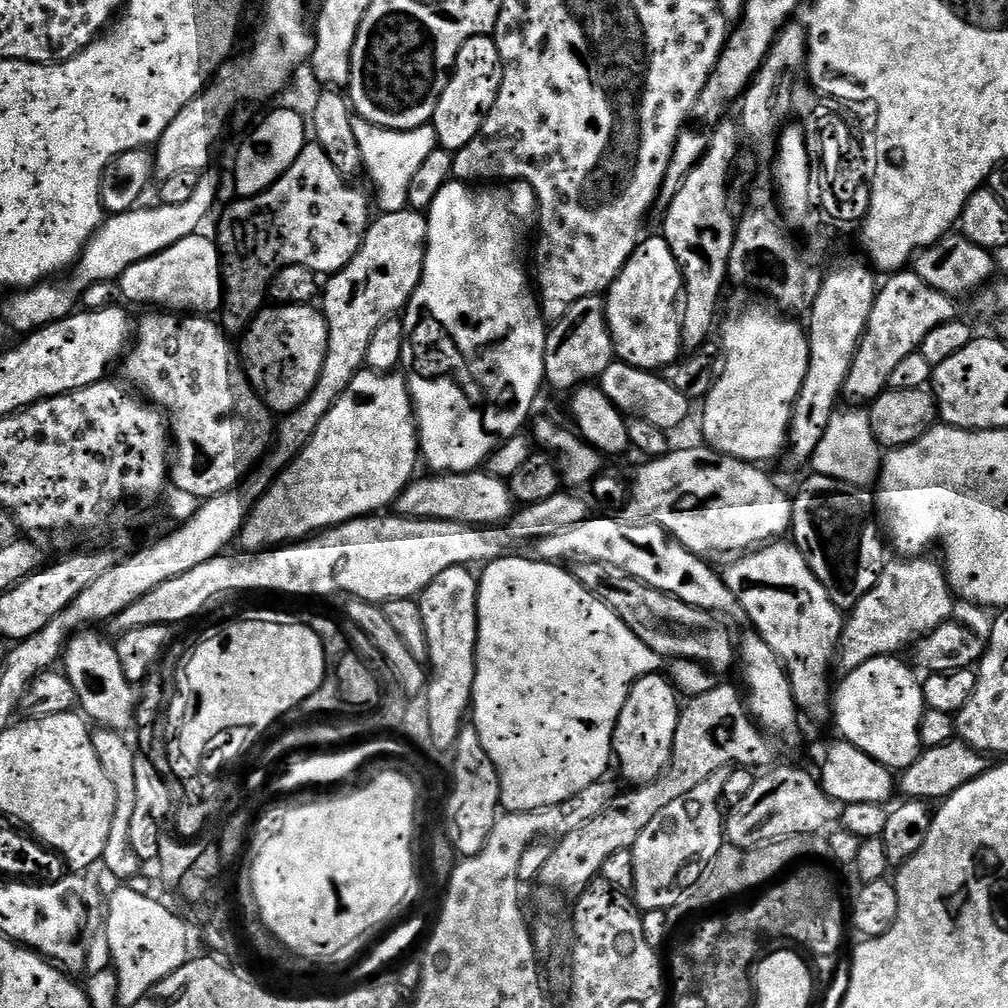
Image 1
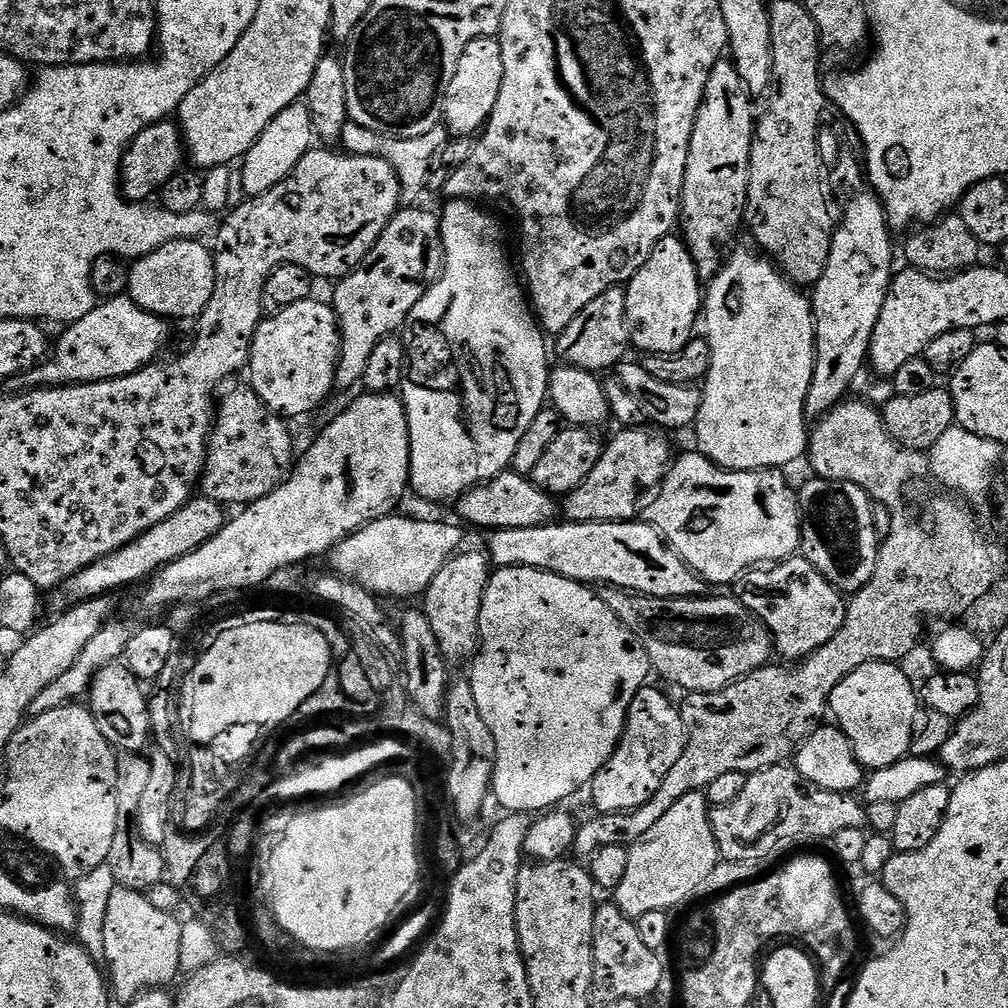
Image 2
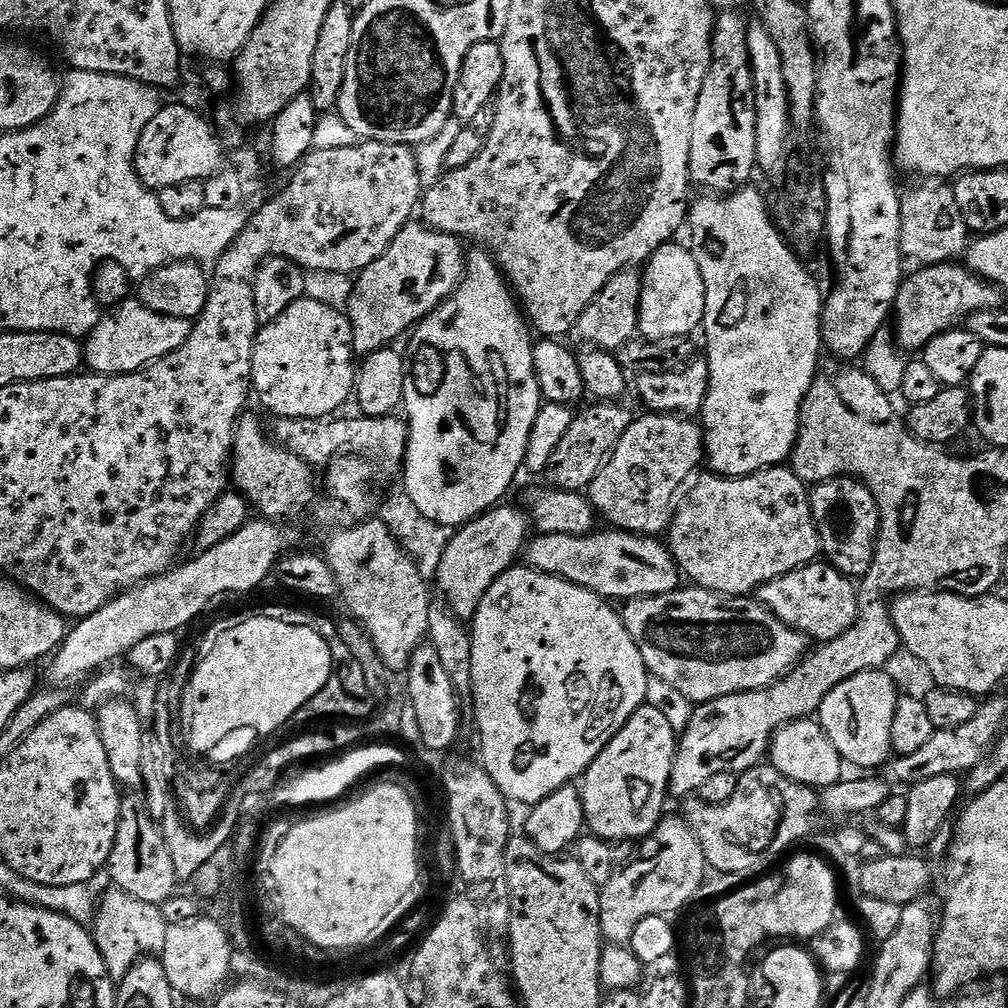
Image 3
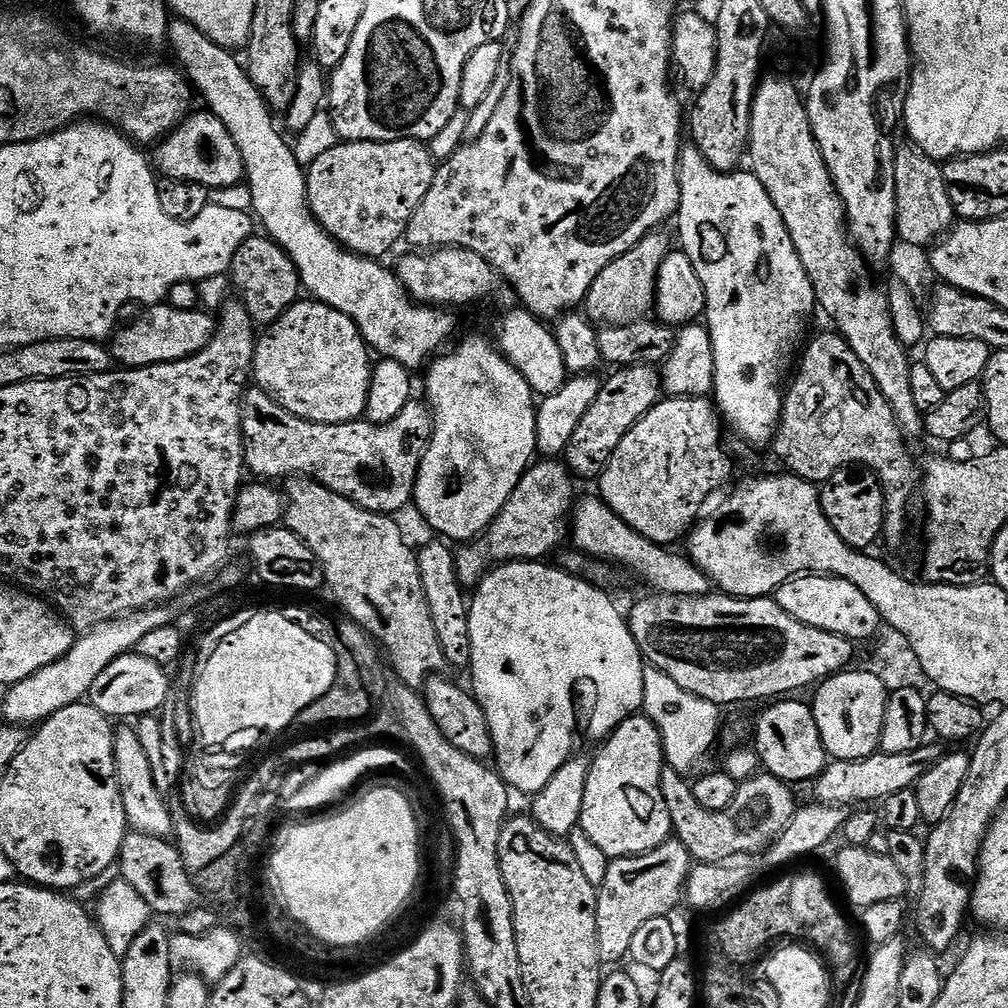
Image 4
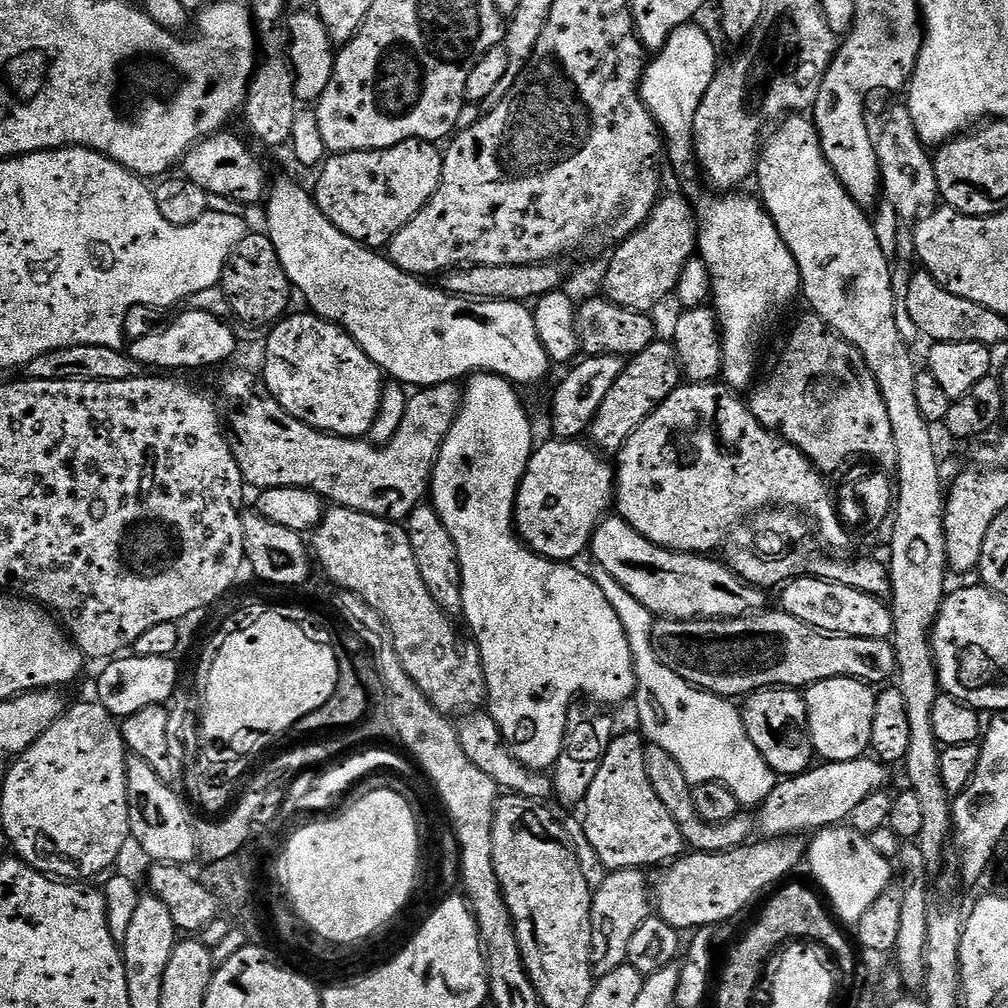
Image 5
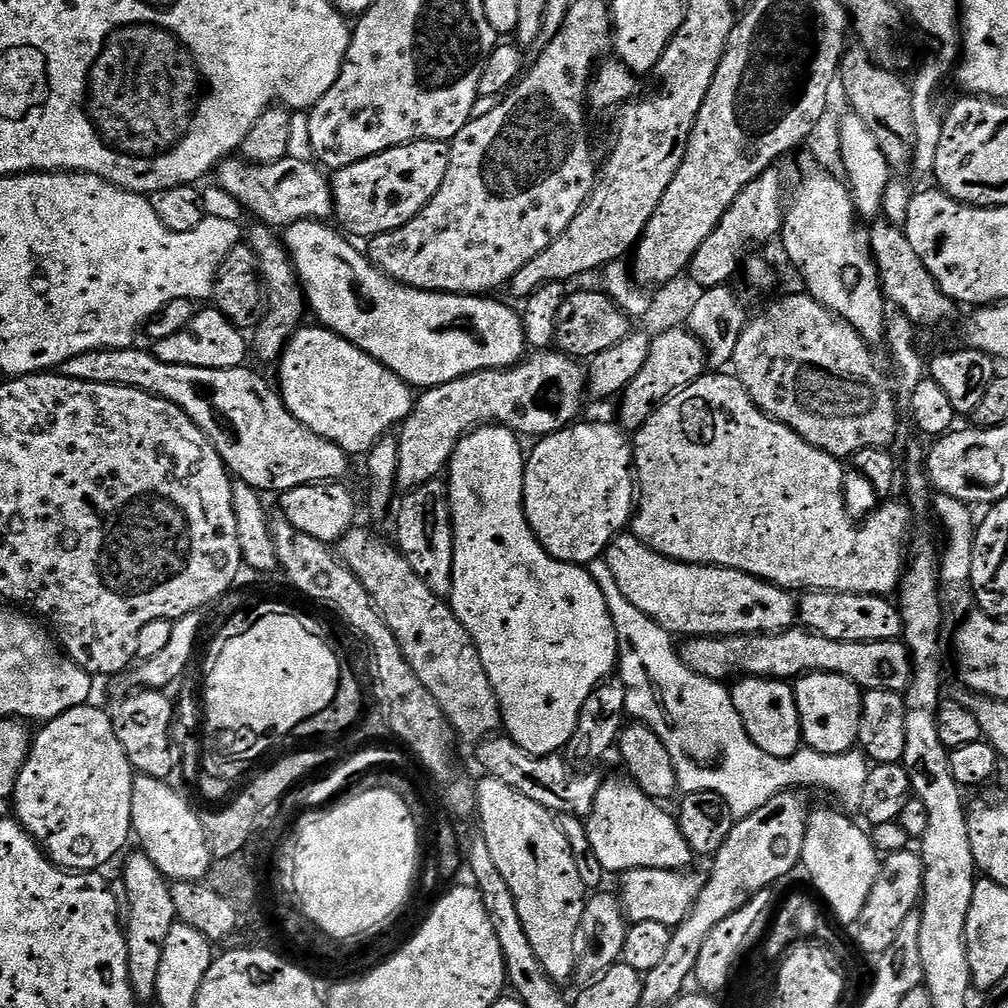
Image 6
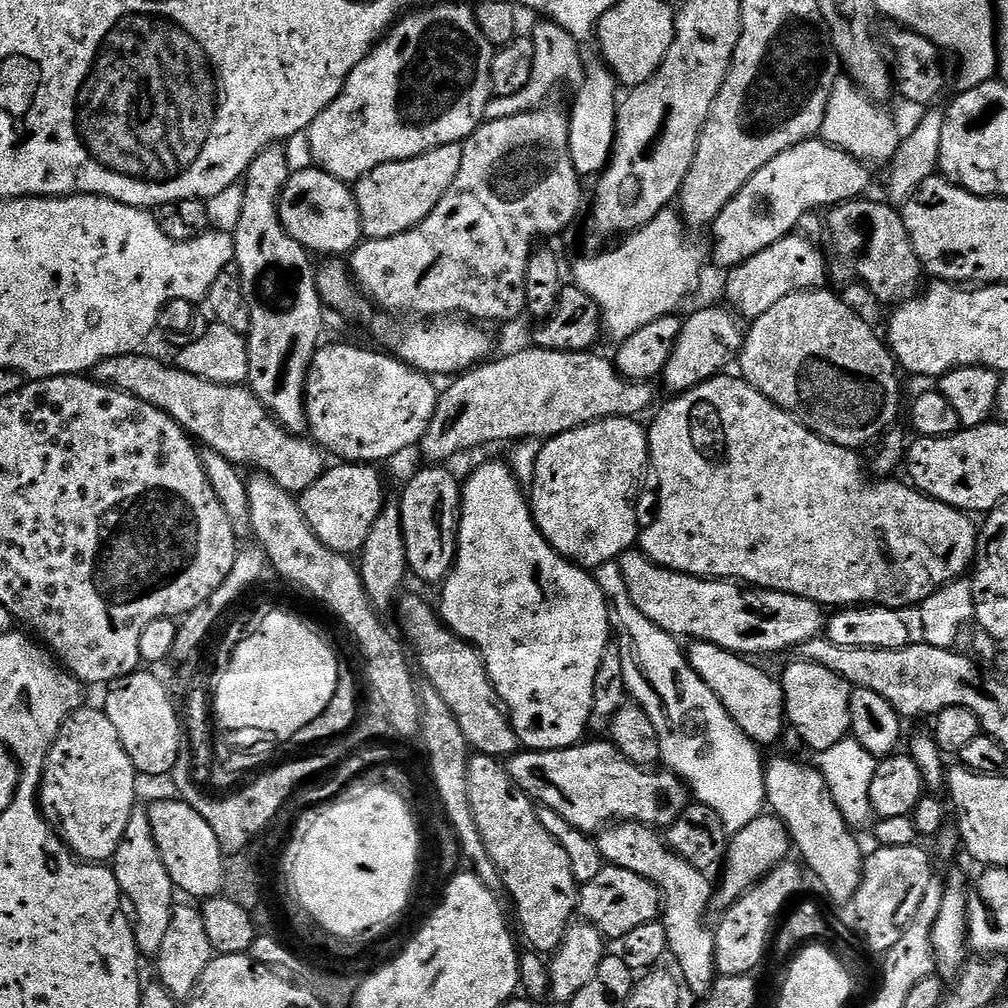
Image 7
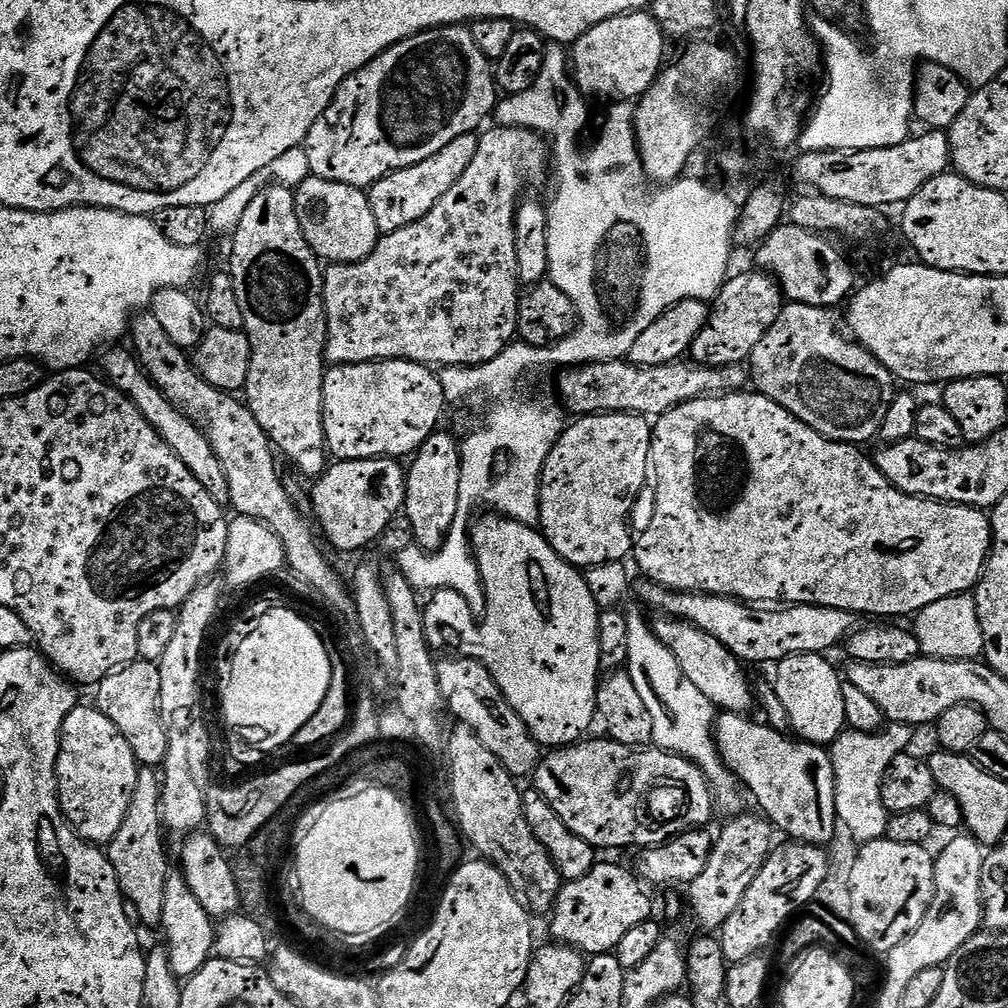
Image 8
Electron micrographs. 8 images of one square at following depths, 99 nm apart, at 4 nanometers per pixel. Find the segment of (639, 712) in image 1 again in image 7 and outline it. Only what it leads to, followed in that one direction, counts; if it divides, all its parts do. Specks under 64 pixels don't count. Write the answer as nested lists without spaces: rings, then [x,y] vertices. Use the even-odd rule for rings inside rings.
[[[613,823],[599,833],[598,843],[602,858],[611,867],[630,870],[646,878],[662,893],[662,923],[668,935],[667,951],[676,955],[675,967],[687,991],[689,988],[696,998],[707,996],[718,979],[714,948],[716,934],[711,927],[704,925],[704,919],[707,918],[708,912],[710,913],[713,881],[711,884],[701,869],[695,868],[677,852],[672,851],[667,839],[657,829],[646,824]]]

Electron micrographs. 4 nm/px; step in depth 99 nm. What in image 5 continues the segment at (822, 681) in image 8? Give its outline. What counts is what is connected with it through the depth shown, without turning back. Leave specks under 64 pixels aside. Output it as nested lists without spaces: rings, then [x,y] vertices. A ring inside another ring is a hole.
[[[830,678],[809,684],[803,693],[808,711],[808,733],[813,753],[821,761],[850,762],[859,760],[872,747],[870,730],[874,730],[874,706],[877,689],[854,678]]]

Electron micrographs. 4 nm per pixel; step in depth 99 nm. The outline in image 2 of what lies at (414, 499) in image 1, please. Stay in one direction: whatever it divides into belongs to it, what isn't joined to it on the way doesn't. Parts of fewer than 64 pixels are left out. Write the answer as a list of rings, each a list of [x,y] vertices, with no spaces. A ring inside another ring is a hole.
[[[515,470],[502,472],[484,484],[478,484],[455,501],[456,512],[465,525],[473,524],[476,528],[529,528],[553,523],[558,512],[558,504],[553,497],[533,484],[526,476],[519,476]]]

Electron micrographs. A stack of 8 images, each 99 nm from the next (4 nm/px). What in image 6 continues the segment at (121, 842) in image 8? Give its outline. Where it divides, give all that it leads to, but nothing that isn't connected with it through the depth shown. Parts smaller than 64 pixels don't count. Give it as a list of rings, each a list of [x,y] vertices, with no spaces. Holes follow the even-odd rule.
[[[142,850],[124,864],[124,880],[122,886],[126,890],[126,935],[128,938],[128,969],[132,992],[137,1001],[155,1001],[158,986],[158,965],[162,963],[162,946],[166,946],[166,934],[178,922],[174,910],[172,884],[150,862],[150,858]]]

